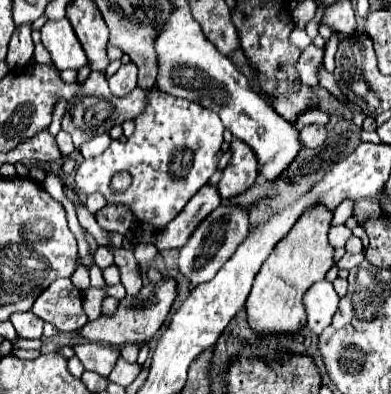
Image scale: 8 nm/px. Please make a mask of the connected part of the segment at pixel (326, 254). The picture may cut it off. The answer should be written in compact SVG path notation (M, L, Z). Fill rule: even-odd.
M307 209L303 217L293 225L291 233L279 241L273 253L263 263L261 271L253 281L253 289L247 297L247 323L259 335L297 335L307 325L303 313L303 295L315 283L325 279L325 273L333 265L333 249L327 241L331 223L327 209Z

